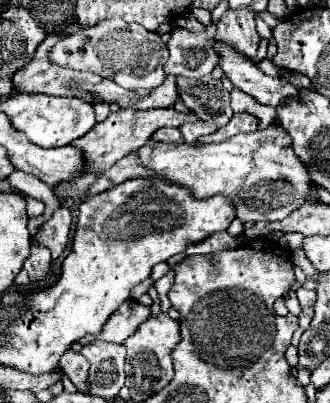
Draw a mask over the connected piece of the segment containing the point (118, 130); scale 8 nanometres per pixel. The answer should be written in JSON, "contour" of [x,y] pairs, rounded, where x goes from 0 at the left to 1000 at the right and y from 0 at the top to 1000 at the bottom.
{"contour":[[[364,270],[352,280],[333,280],[321,300],[291,305],[267,335],[255,335],[218,355],[248,380],[248,395],[255,395],[248,429],[236,429],[218,449],[188,449],[170,464],[158,464],[164,484],[176,494],[194,484],[200,489],[261,489],[273,459],[291,449],[291,439],[303,439],[303,429],[315,429],[315,419],[327,419],[339,404],[364,400],[376,385],[400,380],[400,370],[418,370],[424,360],[436,360],[436,350],[448,350],[455,335],[467,325],[479,325],[485,315],[545,315],[564,300],[594,300],[594,285],[558,285],[558,280],[539,280],[533,270],[455,270],[455,275]]]}

